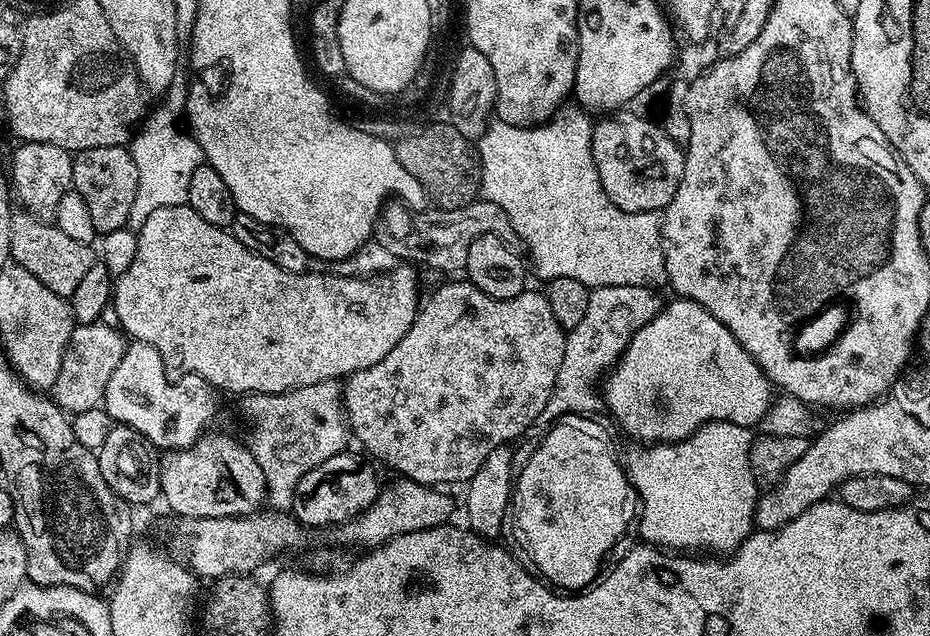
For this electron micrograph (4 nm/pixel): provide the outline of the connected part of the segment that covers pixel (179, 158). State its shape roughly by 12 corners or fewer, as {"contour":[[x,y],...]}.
{"contour":[[177,74],[130,141],[138,191],[128,228],[188,202],[204,152]]}

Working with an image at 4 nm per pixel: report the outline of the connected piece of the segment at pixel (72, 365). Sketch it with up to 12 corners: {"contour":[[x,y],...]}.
{"contour":[[111,323],[72,329],[51,399],[66,414],[101,407],[122,362]]}

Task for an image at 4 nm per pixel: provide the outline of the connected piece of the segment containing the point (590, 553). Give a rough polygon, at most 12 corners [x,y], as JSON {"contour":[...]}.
{"contour":[[561,416],[515,473],[516,536],[576,594],[638,516],[608,432]]}

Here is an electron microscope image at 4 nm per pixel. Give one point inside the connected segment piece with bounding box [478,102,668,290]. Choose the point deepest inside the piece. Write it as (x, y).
(544, 178)

